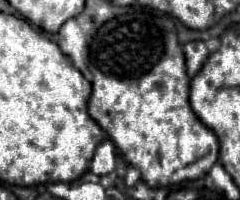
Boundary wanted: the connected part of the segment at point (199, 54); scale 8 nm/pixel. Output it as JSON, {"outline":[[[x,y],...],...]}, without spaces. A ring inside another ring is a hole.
{"outline":[[[201,40],[185,44],[183,50],[185,50],[185,60],[187,60],[187,74],[189,74],[189,78],[193,78],[201,70],[205,58],[209,56],[209,50],[207,50],[205,42],[201,42]]]}

